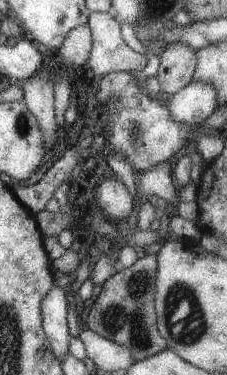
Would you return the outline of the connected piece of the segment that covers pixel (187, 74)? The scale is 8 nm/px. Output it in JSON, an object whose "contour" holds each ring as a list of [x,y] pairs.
{"contour":[[[172,41],[159,54],[156,77],[159,90],[174,94],[193,80],[197,63],[196,49]]]}

